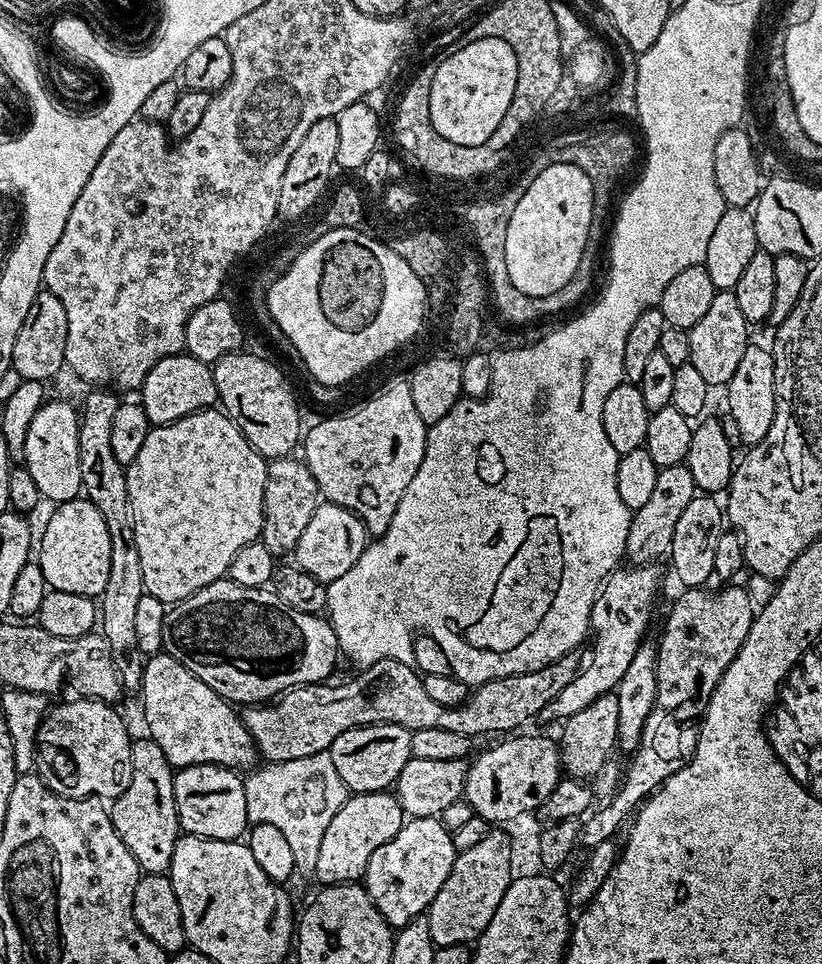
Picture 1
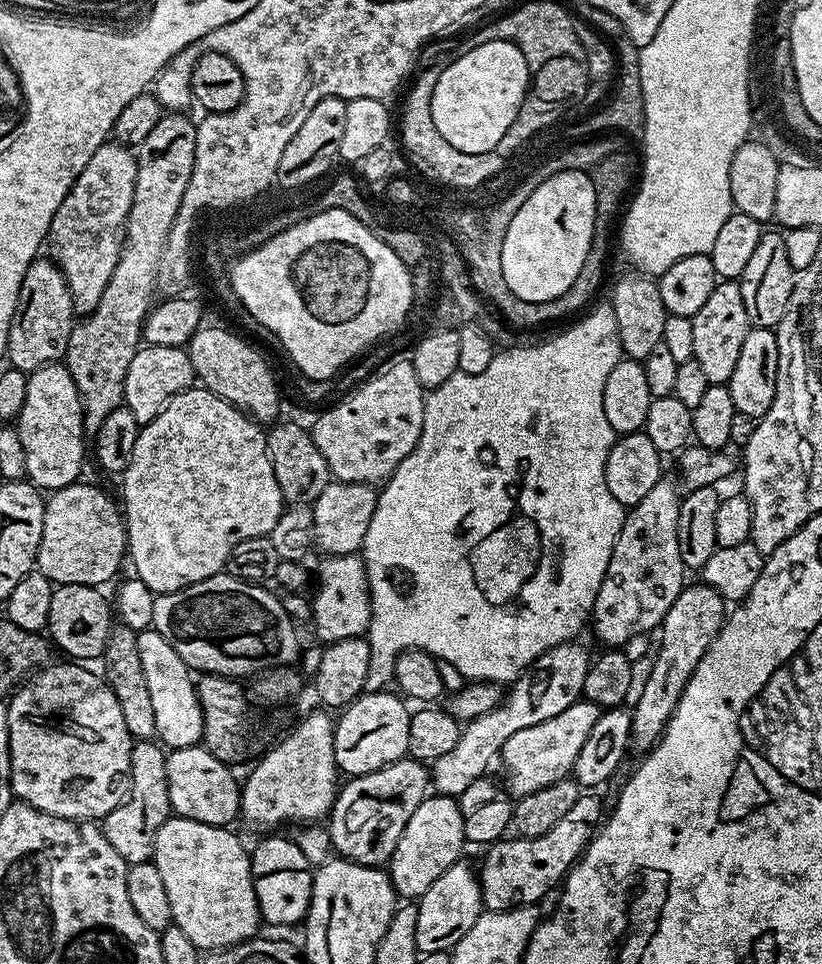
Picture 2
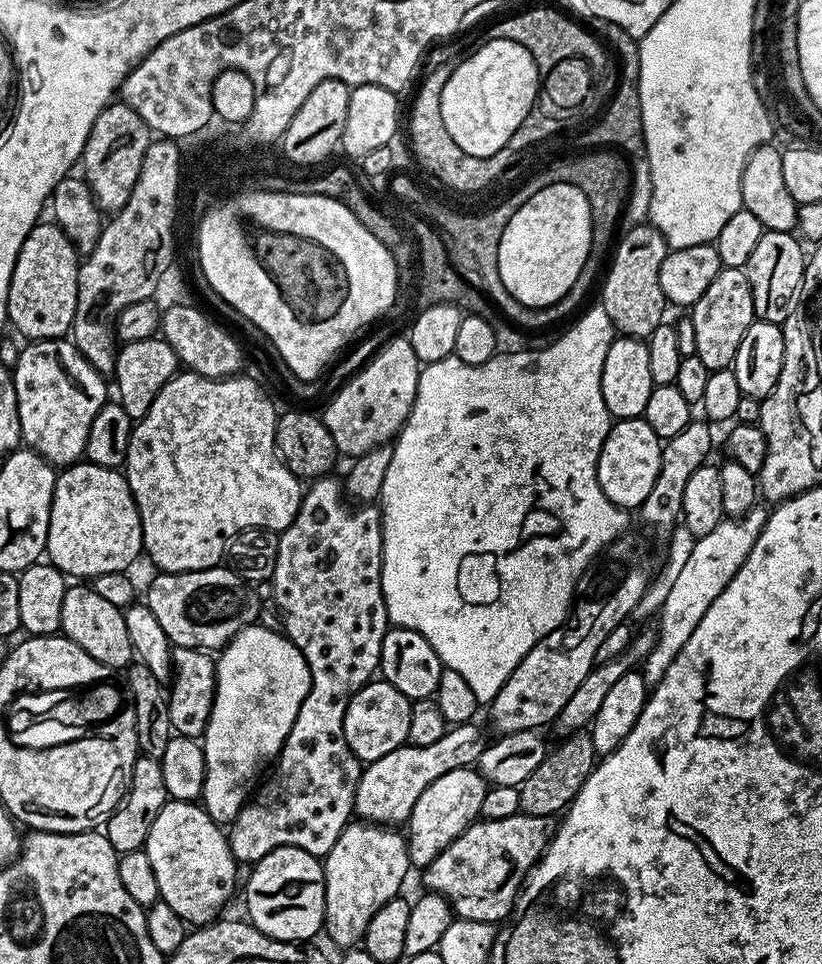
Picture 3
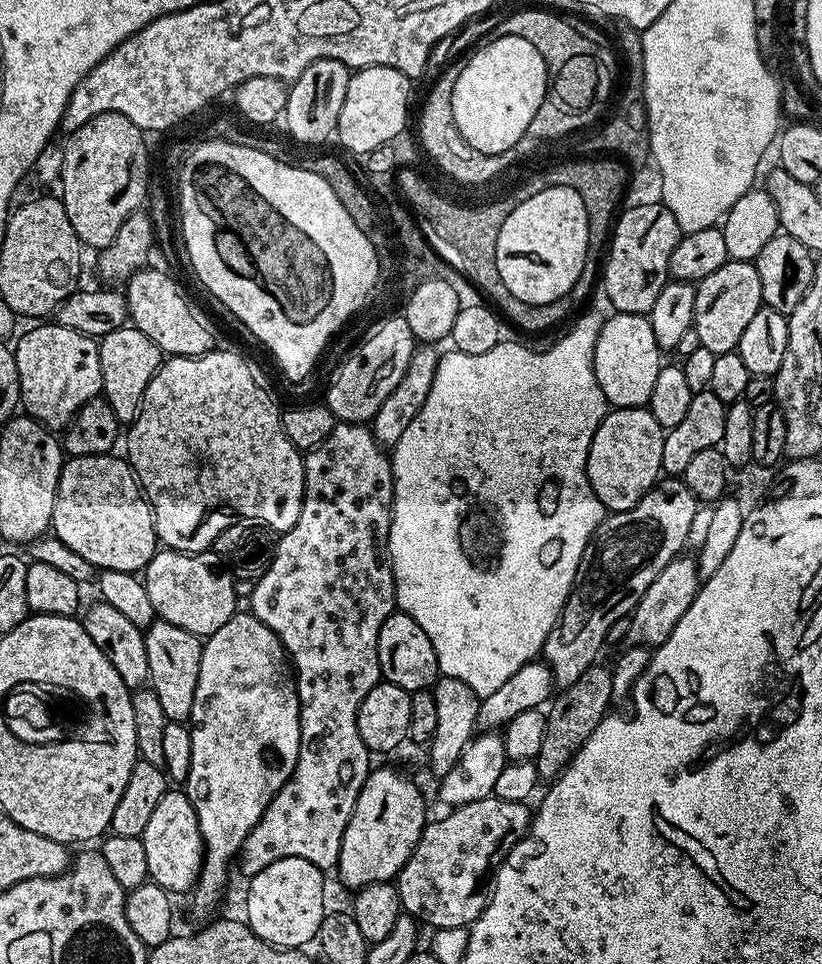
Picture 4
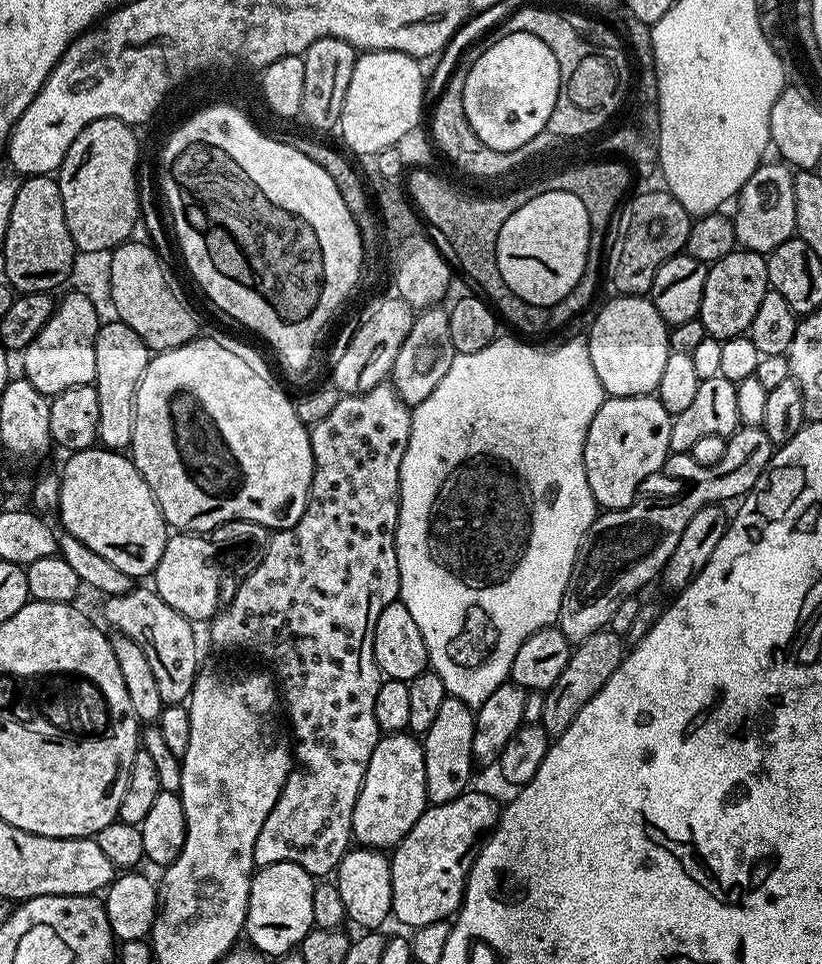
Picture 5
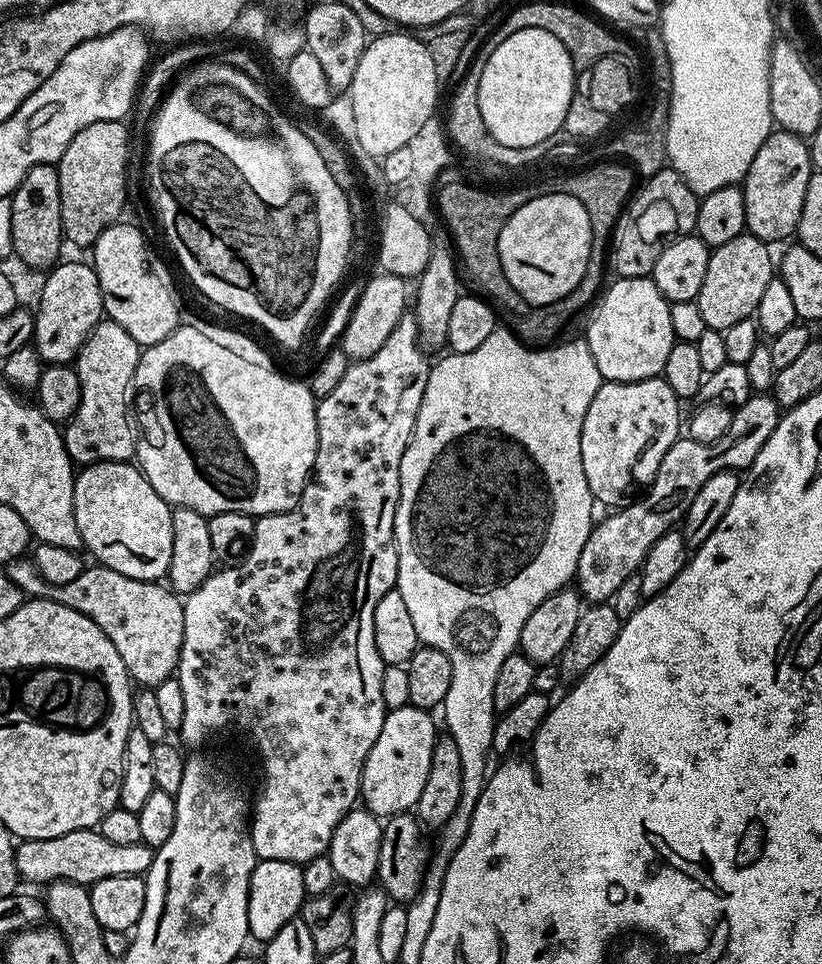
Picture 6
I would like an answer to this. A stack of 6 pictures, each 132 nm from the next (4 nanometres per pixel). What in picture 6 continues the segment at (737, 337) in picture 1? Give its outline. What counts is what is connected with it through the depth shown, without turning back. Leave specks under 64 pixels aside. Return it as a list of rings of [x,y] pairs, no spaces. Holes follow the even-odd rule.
[[[745,234],[730,238],[730,242],[722,242],[722,246],[711,249],[706,278],[702,278],[702,290],[695,298],[708,328],[723,333],[730,326],[734,326],[734,322],[742,322],[755,313],[758,301],[766,291],[766,282],[774,278],[774,256],[772,260],[768,248],[765,241]]]

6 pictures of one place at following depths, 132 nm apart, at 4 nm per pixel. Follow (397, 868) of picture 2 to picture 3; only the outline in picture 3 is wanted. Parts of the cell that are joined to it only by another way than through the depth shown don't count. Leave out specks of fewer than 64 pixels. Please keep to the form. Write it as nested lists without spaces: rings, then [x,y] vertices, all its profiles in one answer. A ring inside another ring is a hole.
[[[475,767],[459,768],[442,774],[442,778],[434,778],[434,782],[430,782],[430,786],[418,794],[418,802],[414,802],[414,810],[406,821],[408,858],[415,867],[417,864],[417,869],[427,868],[454,838],[458,838],[458,834],[465,832],[478,819],[482,798],[486,798],[489,787],[490,784]]]

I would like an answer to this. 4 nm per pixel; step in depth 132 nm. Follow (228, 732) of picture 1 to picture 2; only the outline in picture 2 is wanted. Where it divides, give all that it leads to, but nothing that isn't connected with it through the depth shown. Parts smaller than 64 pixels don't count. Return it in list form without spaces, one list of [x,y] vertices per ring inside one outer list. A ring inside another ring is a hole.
[[[155,628],[137,632],[136,637],[142,670],[146,674],[146,686],[154,706],[154,726],[159,743],[168,750],[197,747],[204,738],[204,723],[193,673],[186,662],[178,658],[178,650],[174,650],[174,646],[170,646],[170,642],[166,642],[166,638],[162,638],[162,634],[158,634]]]

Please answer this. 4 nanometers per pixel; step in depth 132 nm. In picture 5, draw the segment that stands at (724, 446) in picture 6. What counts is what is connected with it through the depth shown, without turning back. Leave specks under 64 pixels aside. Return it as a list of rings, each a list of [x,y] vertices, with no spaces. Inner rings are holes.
[[[741,426],[727,437],[727,442],[726,454],[722,454],[720,461],[708,468],[694,462],[694,458],[690,454],[669,455],[664,462],[662,472],[672,480],[684,480],[684,489],[677,496],[656,496],[653,500],[638,498],[629,508],[617,508],[597,515],[596,521],[592,523],[590,530],[584,536],[584,545],[576,555],[572,577],[562,594],[558,627],[560,633],[568,641],[579,642],[590,638],[590,634],[605,631],[609,627],[612,617],[617,613],[618,606],[622,605],[626,599],[642,593],[640,591],[655,576],[657,579],[663,573],[670,554],[674,554],[674,546],[678,546],[678,538],[682,538],[682,530],[686,530],[690,518],[694,518],[694,514],[698,514],[698,510],[702,510],[702,506],[725,502],[724,500],[734,499],[733,501],[735,501],[737,498],[749,495],[755,489],[760,475],[768,468],[774,451],[770,438],[765,434],[763,427]]]

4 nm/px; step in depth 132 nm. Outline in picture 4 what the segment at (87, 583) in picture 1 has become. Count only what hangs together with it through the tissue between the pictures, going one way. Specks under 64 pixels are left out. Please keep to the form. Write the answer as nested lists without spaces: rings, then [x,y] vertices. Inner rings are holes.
[[[74,456],[65,459],[64,469],[58,478],[58,490],[54,498],[51,535],[57,536],[74,554],[86,558],[98,570],[122,570],[133,574],[143,573],[158,551],[154,530],[154,518],[148,499],[140,490],[140,483],[132,472],[127,459],[107,456]]]

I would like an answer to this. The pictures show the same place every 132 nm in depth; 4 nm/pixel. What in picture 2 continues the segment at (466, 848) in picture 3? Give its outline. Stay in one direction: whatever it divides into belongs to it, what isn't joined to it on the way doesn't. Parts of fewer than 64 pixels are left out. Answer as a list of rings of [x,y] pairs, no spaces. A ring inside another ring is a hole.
[[[581,794],[578,802],[574,802],[574,806],[570,806],[565,816],[550,826],[546,834],[538,834],[538,838],[526,836],[497,840],[485,851],[488,853],[484,861],[478,864],[478,879],[487,911],[509,911],[512,908],[539,905],[539,900],[563,881],[572,865],[584,855],[589,840],[602,823],[600,804],[592,796],[595,795]]]

